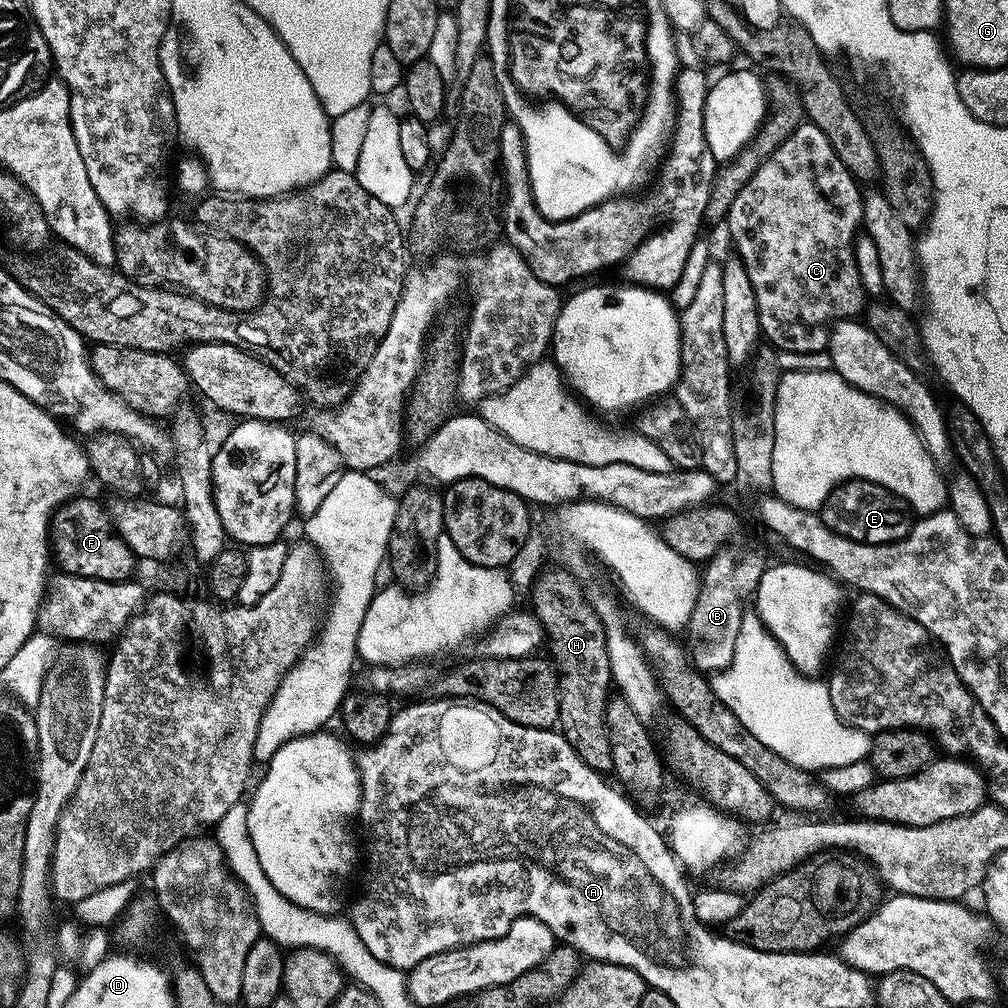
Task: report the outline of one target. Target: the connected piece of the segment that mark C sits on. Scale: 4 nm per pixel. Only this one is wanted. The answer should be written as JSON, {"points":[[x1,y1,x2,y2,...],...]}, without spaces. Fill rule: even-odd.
{"points":[[810,122,800,124,798,130,794,130,794,134,790,134,790,138,786,138,786,142,782,142,782,146,778,146,778,150,774,150,774,154,770,154,770,158,766,158,766,162,762,162,762,166,758,166,758,170,750,178,750,182,746,182,746,186,742,186,742,194,738,194,738,198,734,198,734,206,730,206,728,211,726,227,728,227,729,234,732,235,733,242,736,243,735,255,739,256,740,261,746,266,746,274,750,274,750,286,754,286,754,298,758,298,758,318,763,339,773,349,779,350,781,353,783,353,782,351,797,352,800,356,808,356,811,352,823,353,828,347,830,326,838,320,856,318,863,313,866,307,866,293,858,278,858,266,854,262,854,250,852,249,852,243,861,229,863,219,864,202,861,185,856,177,850,174,850,170,846,170,842,158,838,158,838,154,834,154,834,146,830,146,826,134,822,134,822,130,818,130,818,126,814,126]]}

